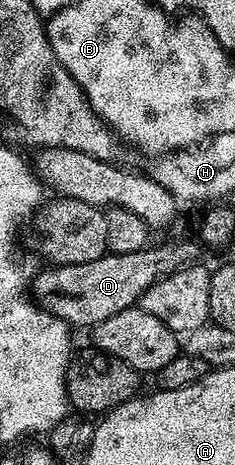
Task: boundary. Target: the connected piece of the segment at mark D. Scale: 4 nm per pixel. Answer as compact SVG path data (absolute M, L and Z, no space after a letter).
M195 240L167 242L164 246L153 244L128 254L108 252L97 260L89 260L85 264L52 265L47 268L51 270L43 270L36 278L34 275L30 279L29 294L35 305L57 316L68 326L94 328L97 324L101 324L101 320L109 320L109 316L117 316L117 312L132 309L154 282L159 282L173 272L198 263L199 249L200 243Z

